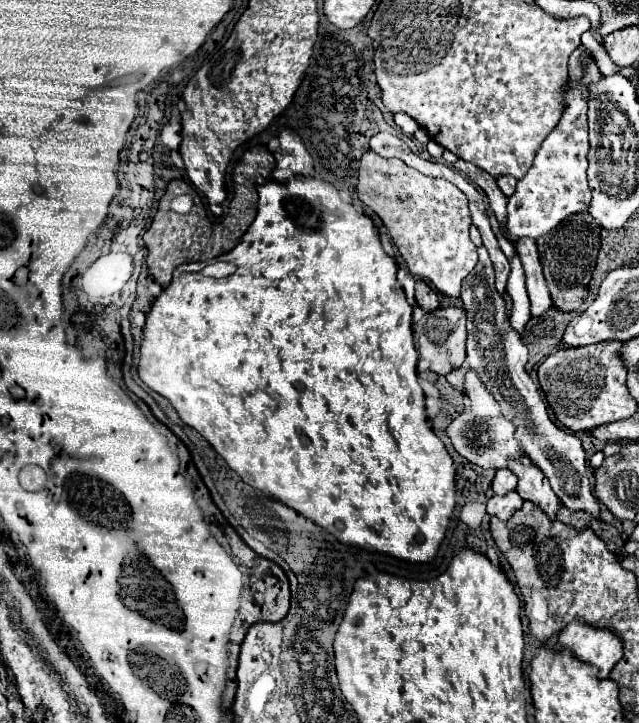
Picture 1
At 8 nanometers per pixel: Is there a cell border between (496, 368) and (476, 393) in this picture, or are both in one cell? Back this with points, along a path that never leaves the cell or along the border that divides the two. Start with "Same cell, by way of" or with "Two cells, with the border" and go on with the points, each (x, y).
Two cells, with the border (468, 370), (474, 371), (479, 376), (479, 379), (486, 384), (486, 388), (494, 395), (495, 401), (499, 404), (503, 417), (515, 426), (514, 433)

